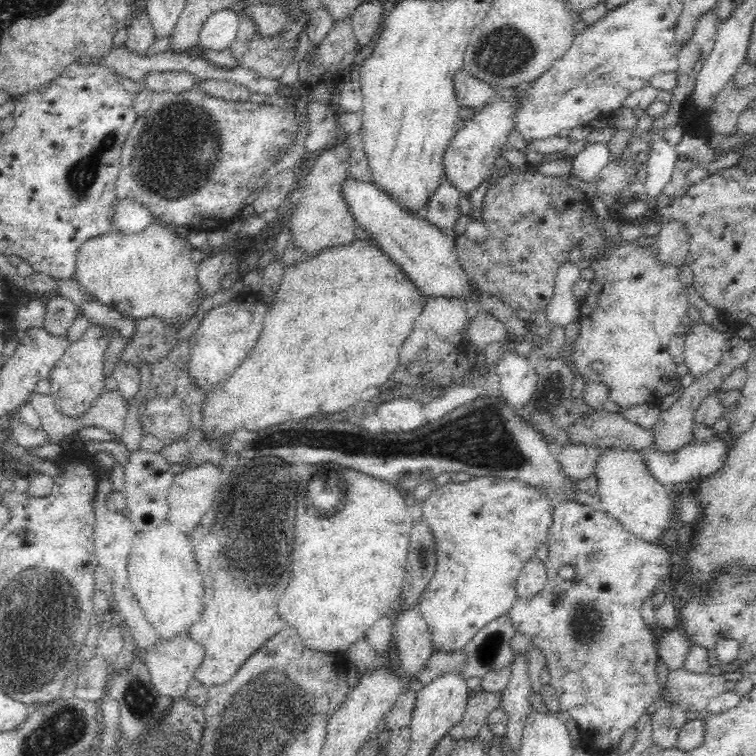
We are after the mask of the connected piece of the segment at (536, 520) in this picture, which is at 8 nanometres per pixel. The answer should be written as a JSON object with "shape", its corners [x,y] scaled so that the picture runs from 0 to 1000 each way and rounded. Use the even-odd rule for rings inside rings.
{"shape":[[[652,630],[627,631],[624,635],[615,638],[601,638],[595,635],[590,638],[587,643],[574,646],[571,651],[560,661],[557,675],[561,692],[569,697],[571,708],[574,708],[574,716],[577,716],[577,741],[578,754],[574,763],[563,775],[563,780],[558,783],[553,796],[553,806],[561,816],[561,821],[566,827],[566,835],[569,835],[569,847],[571,854],[577,861],[601,862],[611,861],[614,853],[630,839],[642,825],[652,821],[655,817],[669,812],[673,806],[677,804],[680,795],[684,792],[684,783],[681,772],[684,771],[685,762],[692,754],[692,749],[701,738],[706,737],[709,728],[722,718],[726,708],[726,698],[729,694],[729,687],[731,680],[734,661],[725,659],[722,651],[717,649],[712,644],[697,642],[696,638],[675,634],[661,632]]]}

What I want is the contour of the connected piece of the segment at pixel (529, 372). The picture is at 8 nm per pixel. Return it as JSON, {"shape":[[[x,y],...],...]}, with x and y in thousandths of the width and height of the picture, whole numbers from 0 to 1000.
{"shape":[[[669,466],[655,483],[653,492],[661,499],[663,524],[679,540],[692,542],[693,537],[697,537],[697,532],[702,528],[704,521],[706,521],[712,508],[709,489],[696,472],[681,468],[680,466]]]}

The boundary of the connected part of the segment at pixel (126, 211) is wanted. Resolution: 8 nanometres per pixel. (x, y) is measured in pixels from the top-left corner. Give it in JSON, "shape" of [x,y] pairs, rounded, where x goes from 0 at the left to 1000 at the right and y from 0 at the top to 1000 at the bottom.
{"shape":[[[161,263],[152,270],[147,290],[148,303],[161,308],[179,308],[190,304],[204,294],[202,283],[177,263]]]}

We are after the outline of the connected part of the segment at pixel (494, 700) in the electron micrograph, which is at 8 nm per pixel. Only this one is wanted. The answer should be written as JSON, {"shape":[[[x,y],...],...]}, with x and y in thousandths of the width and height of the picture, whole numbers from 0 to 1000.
{"shape":[[[623,915],[616,930],[616,937],[608,955],[604,955],[591,971],[602,976],[616,975],[623,978],[631,974],[634,963],[643,955],[647,944],[661,935],[664,915]]]}

